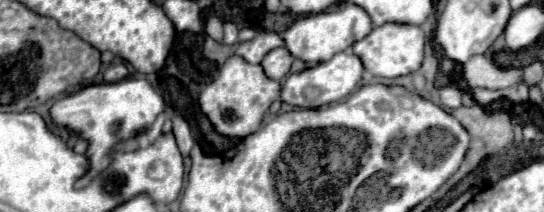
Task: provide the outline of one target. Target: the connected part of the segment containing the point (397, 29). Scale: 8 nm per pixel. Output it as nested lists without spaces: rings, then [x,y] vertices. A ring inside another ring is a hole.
[[[384,24],[374,28],[366,38],[352,46],[352,52],[362,60],[364,68],[376,78],[398,78],[416,72],[424,58],[424,32],[418,26]]]

